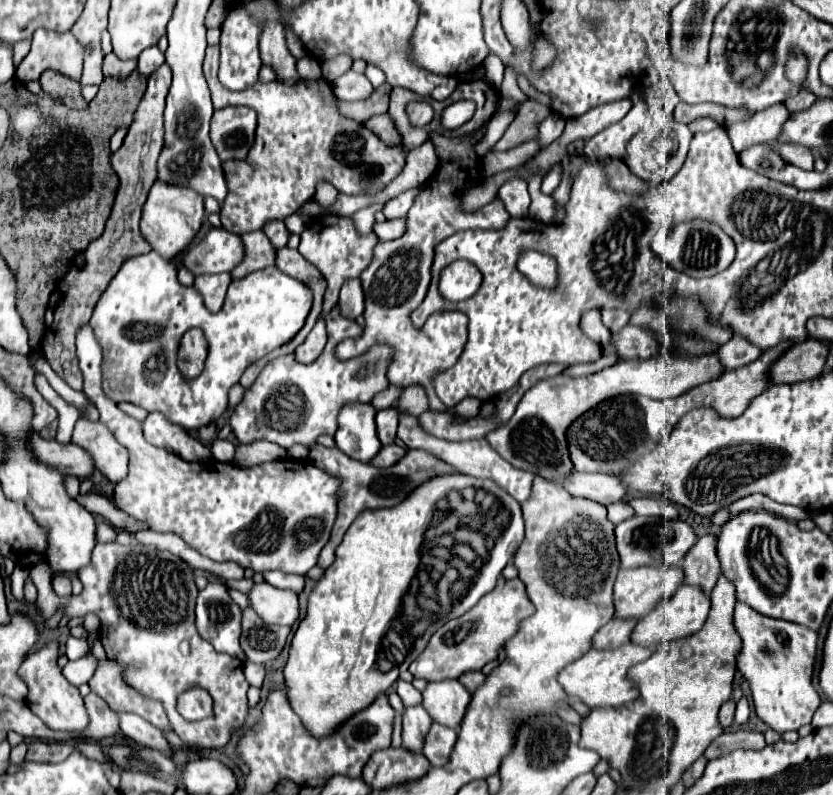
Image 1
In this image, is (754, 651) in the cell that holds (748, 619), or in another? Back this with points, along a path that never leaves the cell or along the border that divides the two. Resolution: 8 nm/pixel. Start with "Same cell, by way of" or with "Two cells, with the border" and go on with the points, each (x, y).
Same cell, by way of (749, 635)

